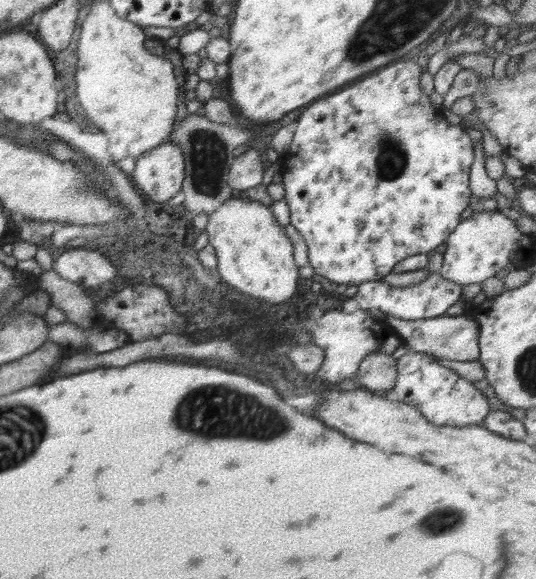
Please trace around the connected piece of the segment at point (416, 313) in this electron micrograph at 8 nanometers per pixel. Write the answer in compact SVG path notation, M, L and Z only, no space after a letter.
M430 272L426 280L406 287L393 287L384 281L366 281L358 285L353 299L362 310L378 309L402 320L431 319L440 316L461 298L462 285L446 280L439 272Z

